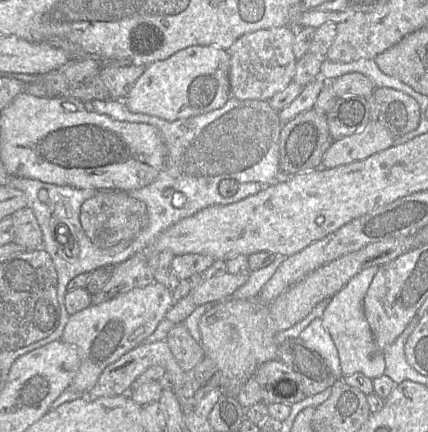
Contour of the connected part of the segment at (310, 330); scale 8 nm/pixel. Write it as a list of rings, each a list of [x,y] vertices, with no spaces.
[[[321,318],[314,319],[301,332],[300,338],[326,360],[337,380],[343,376],[338,350]]]

